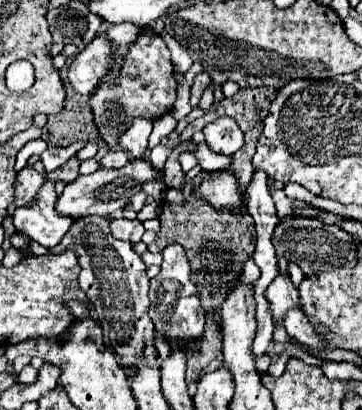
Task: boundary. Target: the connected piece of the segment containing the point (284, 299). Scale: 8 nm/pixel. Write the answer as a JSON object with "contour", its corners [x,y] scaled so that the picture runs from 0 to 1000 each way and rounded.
{"contour":[[[768,654],[768,678],[751,683],[751,693],[735,707],[735,727],[751,746],[751,771],[757,785],[779,785],[785,766],[801,751],[829,751],[829,732],[823,732],[823,702],[807,693],[796,663],[785,663],[779,654]]]}

